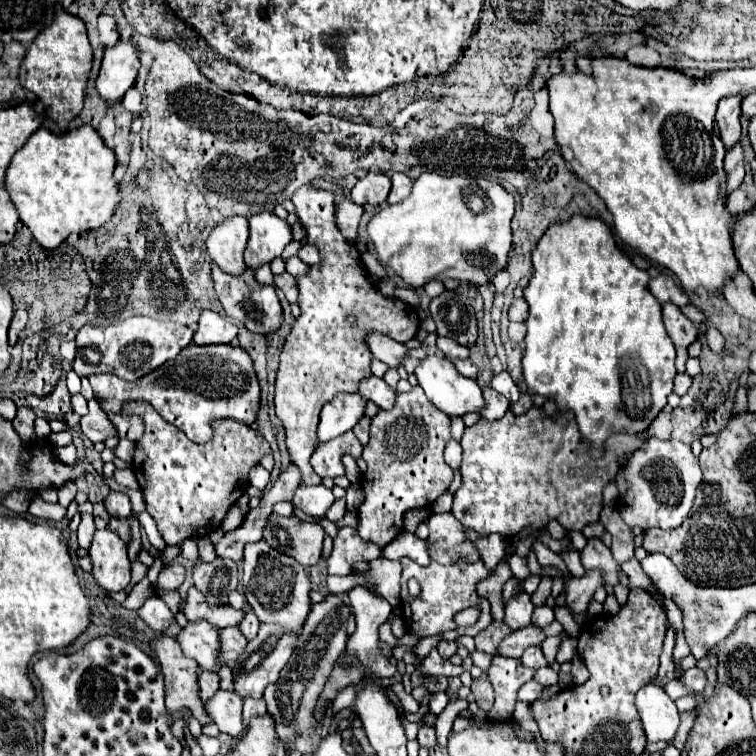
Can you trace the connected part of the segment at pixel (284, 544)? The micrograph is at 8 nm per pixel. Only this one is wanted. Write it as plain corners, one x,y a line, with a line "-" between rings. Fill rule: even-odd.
270,515
264,529
264,539
280,553
294,557
304,567
316,565
322,555
322,541
326,531
318,523
300,521
296,515

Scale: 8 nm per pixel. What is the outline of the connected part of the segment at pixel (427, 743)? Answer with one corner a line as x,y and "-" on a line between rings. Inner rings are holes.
420,727
418,731
418,743
422,747
428,747
428,749
434,749
436,747
436,733
432,727

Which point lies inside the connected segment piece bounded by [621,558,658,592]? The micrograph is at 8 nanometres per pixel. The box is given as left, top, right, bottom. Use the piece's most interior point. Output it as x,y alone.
637,578

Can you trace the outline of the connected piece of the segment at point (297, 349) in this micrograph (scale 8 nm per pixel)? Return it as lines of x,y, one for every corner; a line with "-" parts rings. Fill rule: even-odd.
304,185
296,191
292,203
296,205
296,215
306,229
308,243
320,249
322,261
318,265
310,265
306,275
296,277
298,305
302,313
280,353
274,411
286,429
286,447
292,463
300,469
302,485
318,485
320,477
314,473
310,457
316,449
320,409
336,393
358,391
360,381
372,375
372,353
364,341
368,333
376,331
396,339
398,343
406,343
418,333
420,319
412,305
396,297
384,297
372,283
360,251
356,245
348,243
336,227
334,193
-
348,317
354,317
356,321
350,323

